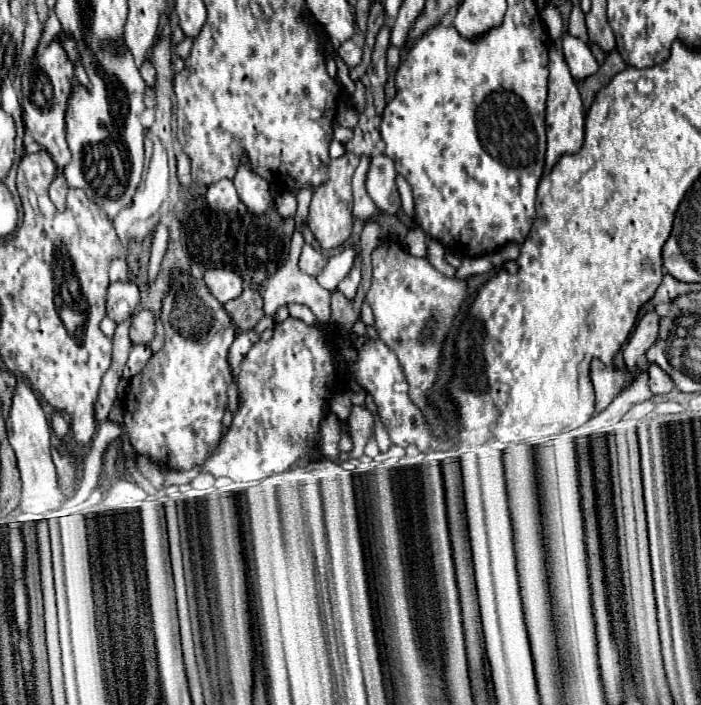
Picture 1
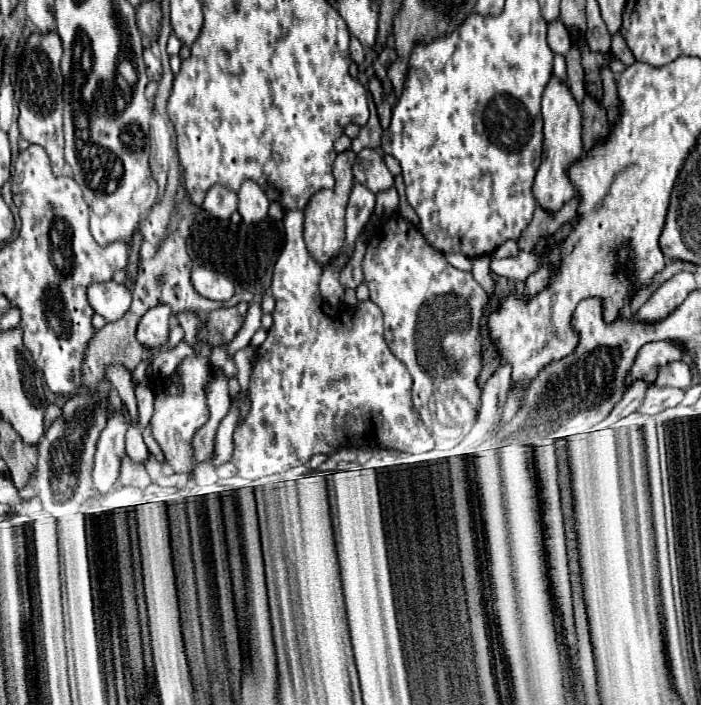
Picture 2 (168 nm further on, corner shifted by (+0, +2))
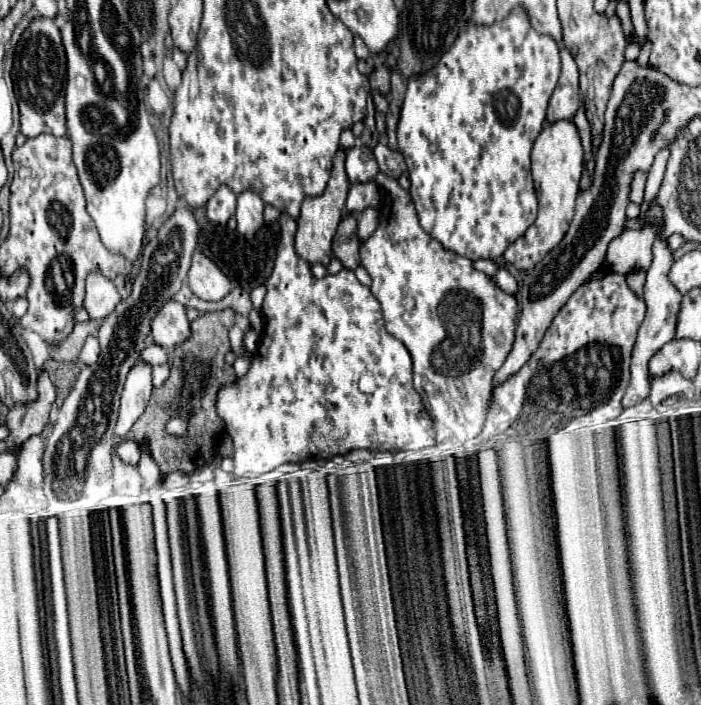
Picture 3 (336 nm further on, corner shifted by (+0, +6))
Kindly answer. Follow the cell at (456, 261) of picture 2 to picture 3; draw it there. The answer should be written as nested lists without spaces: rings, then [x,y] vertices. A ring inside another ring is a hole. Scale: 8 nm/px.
[[[477,259],[477,261],[473,261],[473,267],[481,273],[485,273],[485,275],[493,275],[499,269],[497,263],[491,261],[491,259]]]

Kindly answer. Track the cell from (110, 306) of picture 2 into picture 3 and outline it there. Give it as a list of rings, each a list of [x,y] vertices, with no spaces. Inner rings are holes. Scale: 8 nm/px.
[[[99,271],[87,275],[87,293],[83,307],[91,319],[105,319],[113,313],[119,301],[119,291],[111,279],[105,279]]]

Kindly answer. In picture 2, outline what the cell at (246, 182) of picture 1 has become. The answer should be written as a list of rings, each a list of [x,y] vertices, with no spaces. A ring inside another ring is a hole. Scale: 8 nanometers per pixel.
[[[245,181],[239,189],[239,213],[243,217],[243,223],[257,223],[267,217],[269,199],[261,187],[253,181]]]

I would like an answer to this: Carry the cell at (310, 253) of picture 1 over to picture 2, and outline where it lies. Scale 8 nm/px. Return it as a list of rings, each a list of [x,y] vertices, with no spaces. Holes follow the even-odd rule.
[[[287,211],[285,213],[285,247],[275,263],[275,271],[273,271],[273,283],[271,283],[271,293],[275,297],[275,309],[273,309],[273,327],[267,331],[267,339],[265,343],[257,349],[255,355],[255,363],[253,363],[253,373],[251,373],[251,381],[249,381],[249,399],[251,399],[251,409],[247,413],[247,417],[241,421],[241,425],[237,425],[235,433],[233,433],[233,457],[231,461],[235,463],[237,471],[241,477],[247,479],[259,479],[265,475],[273,475],[273,473],[283,473],[295,465],[305,465],[313,455],[323,453],[323,455],[331,455],[341,447],[371,447],[371,449],[395,449],[395,451],[407,451],[407,453],[423,453],[423,451],[431,451],[435,447],[433,437],[429,435],[429,431],[425,429],[425,425],[421,423],[421,417],[417,415],[417,411],[413,409],[411,403],[411,375],[405,369],[405,365],[391,353],[391,349],[387,347],[385,339],[383,339],[383,315],[381,309],[373,303],[373,301],[359,301],[353,309],[347,307],[333,307],[329,305],[321,295],[319,295],[319,265],[309,257],[307,249],[305,249],[305,241],[303,241],[303,213],[299,211]]]

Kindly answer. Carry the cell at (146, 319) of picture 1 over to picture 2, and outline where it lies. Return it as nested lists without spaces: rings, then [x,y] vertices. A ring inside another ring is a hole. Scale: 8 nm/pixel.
[[[157,305],[149,309],[139,327],[137,327],[137,339],[145,347],[163,347],[169,339],[169,317],[173,311],[167,305]]]

